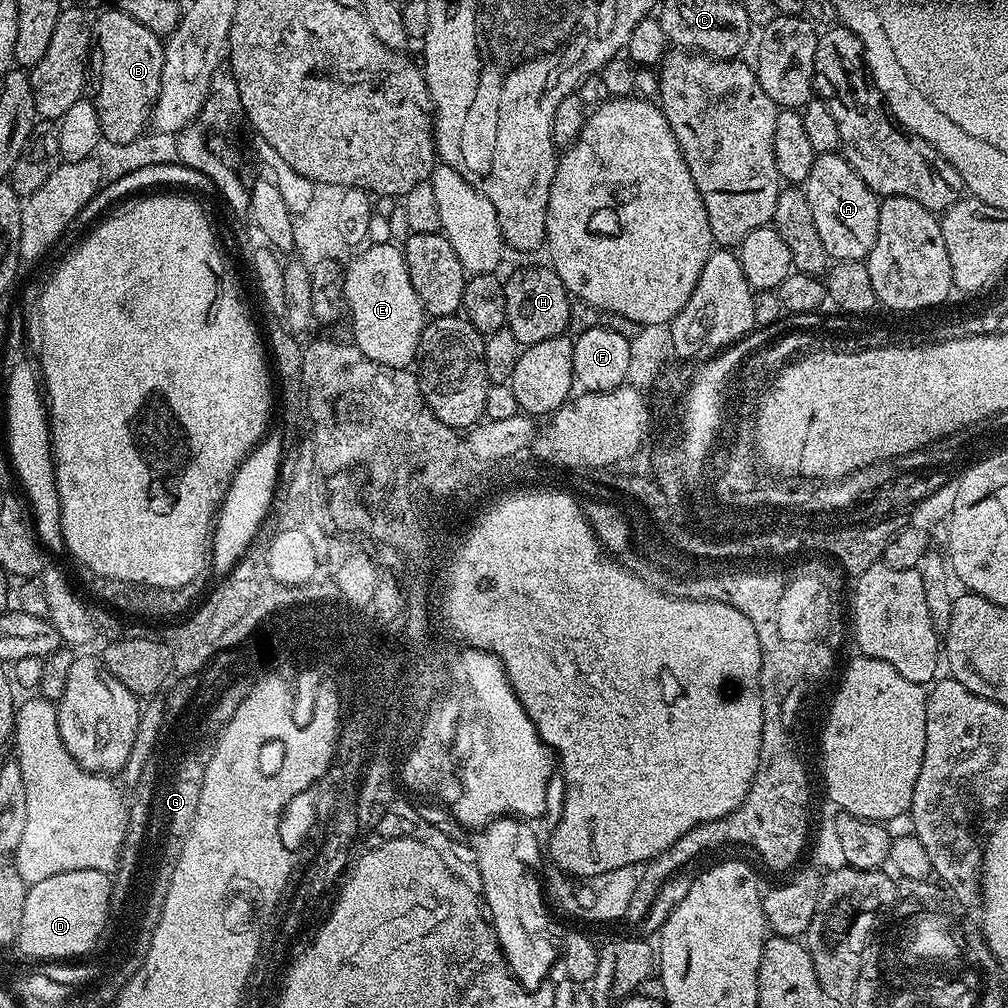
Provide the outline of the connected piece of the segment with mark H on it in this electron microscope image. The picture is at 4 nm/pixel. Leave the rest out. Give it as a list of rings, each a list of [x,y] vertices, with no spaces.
[[[551,267],[520,268],[509,280],[503,281],[506,294],[507,328],[522,346],[546,342],[546,338],[563,336],[568,332],[568,319],[573,301],[562,278]]]

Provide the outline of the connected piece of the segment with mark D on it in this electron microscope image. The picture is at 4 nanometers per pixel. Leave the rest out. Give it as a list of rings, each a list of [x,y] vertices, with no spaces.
[[[66,870],[62,874],[50,874],[50,878],[42,878],[42,882],[31,885],[26,894],[27,911],[24,915],[23,947],[25,955],[35,953],[39,956],[49,956],[52,962],[68,962],[71,956],[84,956],[99,941],[104,934],[100,930],[106,913],[105,901],[110,899],[114,891],[109,873],[98,870]]]

